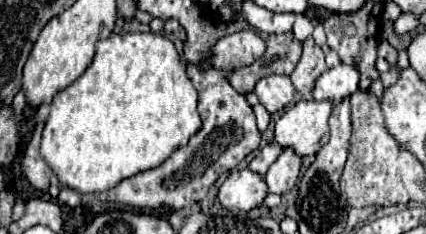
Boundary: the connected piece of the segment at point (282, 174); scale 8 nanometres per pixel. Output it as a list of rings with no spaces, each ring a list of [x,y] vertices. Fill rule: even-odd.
[[[284,149],[282,155],[262,175],[262,179],[266,181],[268,193],[276,193],[276,195],[288,193],[298,181],[300,161],[302,159],[296,157],[296,153],[292,153],[292,149]]]

